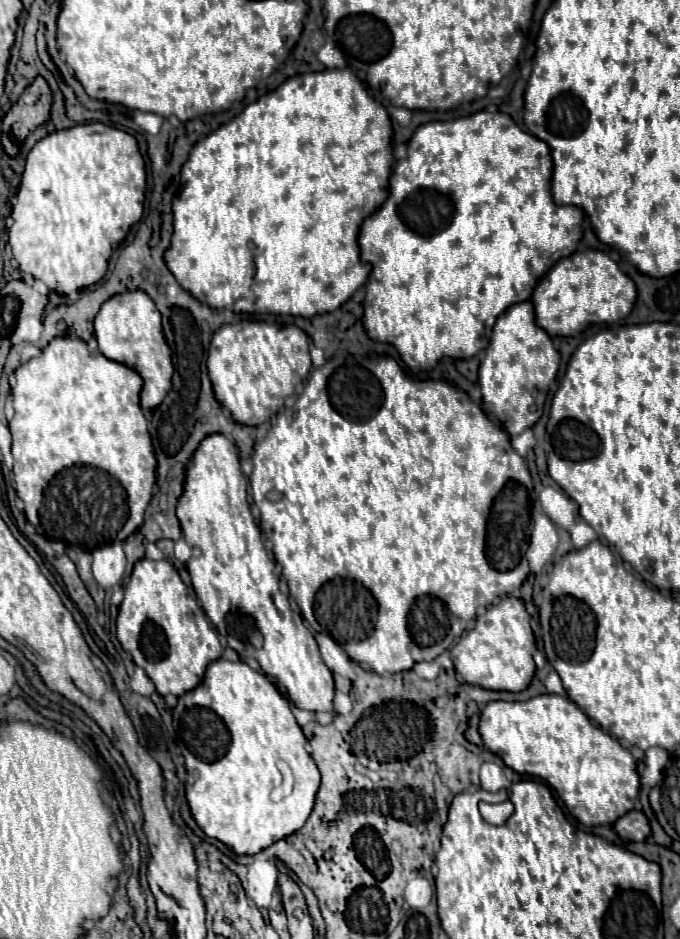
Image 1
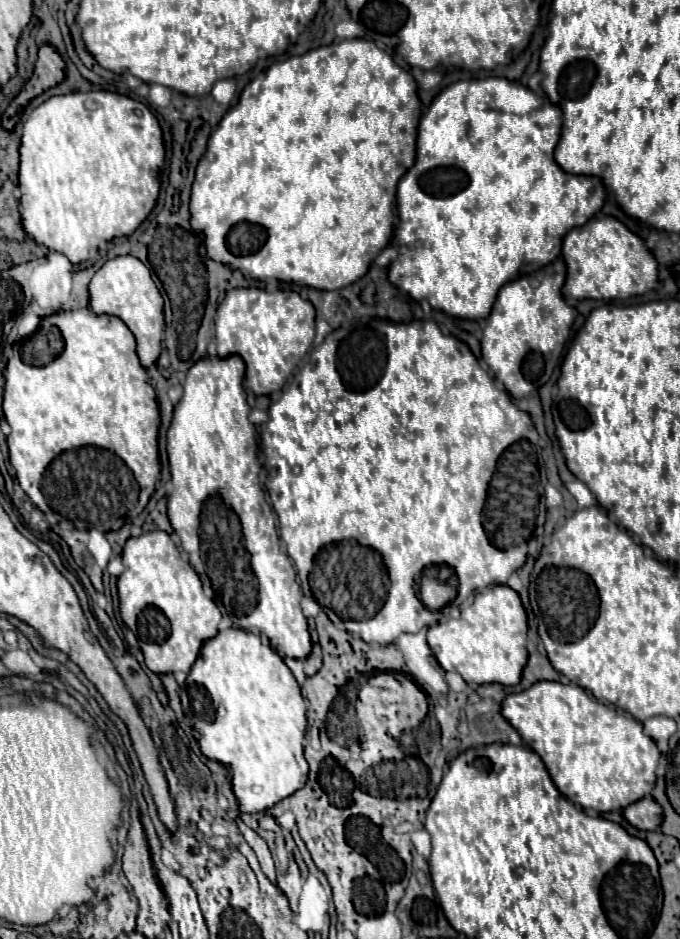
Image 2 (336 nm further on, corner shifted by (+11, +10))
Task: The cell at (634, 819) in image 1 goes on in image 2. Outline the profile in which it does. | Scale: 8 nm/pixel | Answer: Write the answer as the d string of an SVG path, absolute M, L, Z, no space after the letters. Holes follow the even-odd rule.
M648 795L638 803L632 803L630 807L626 807L624 817L636 829L652 831L652 829L658 829L662 823L662 807Z

